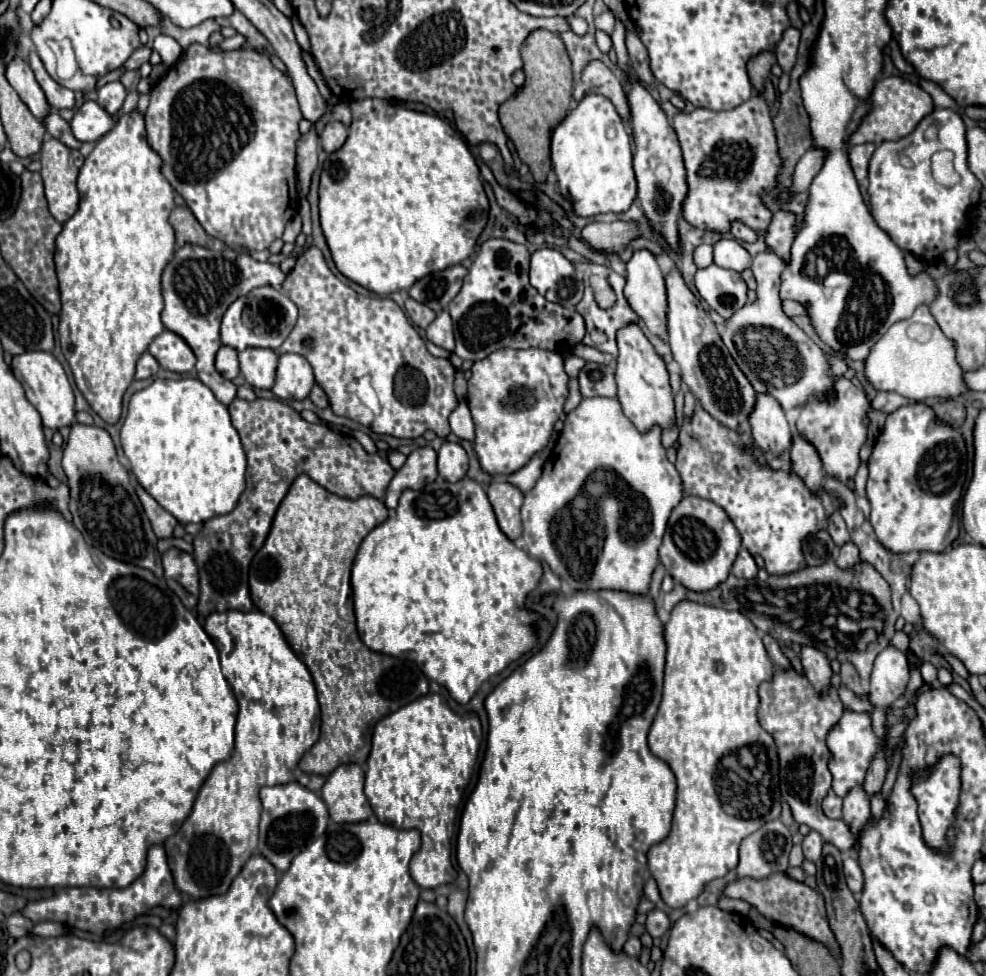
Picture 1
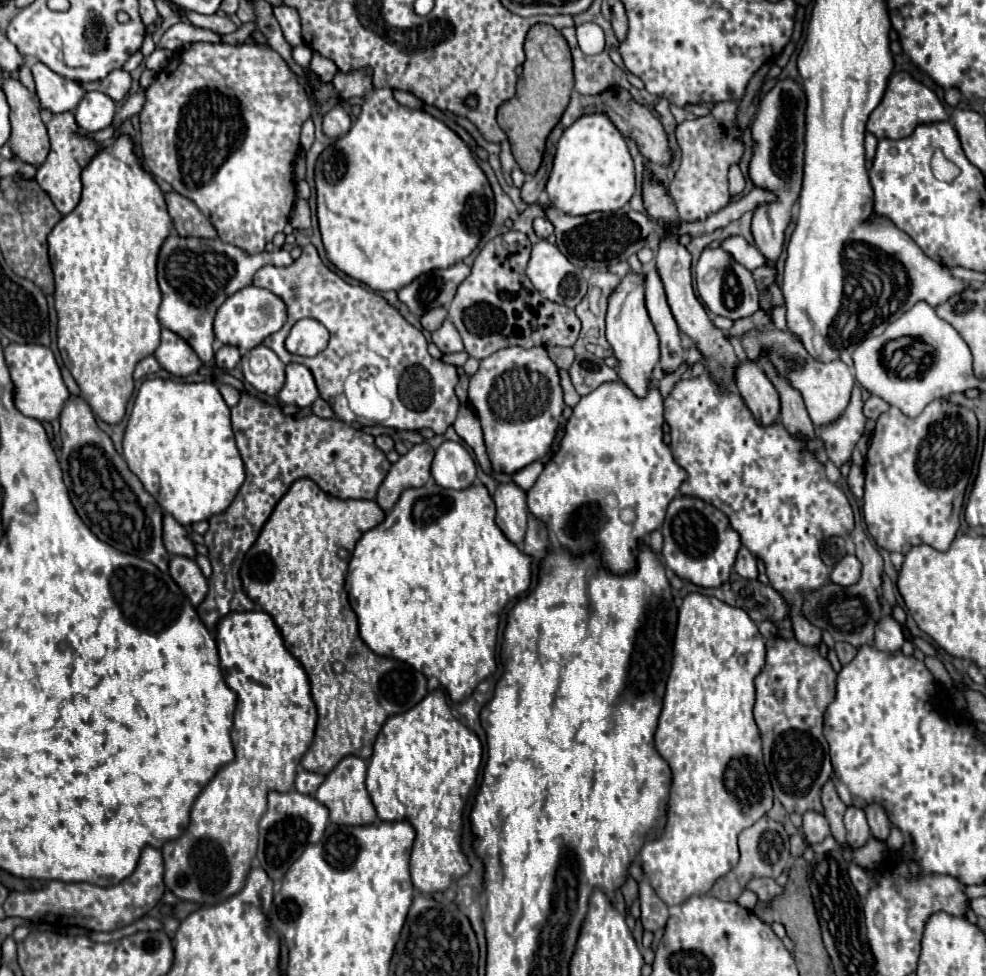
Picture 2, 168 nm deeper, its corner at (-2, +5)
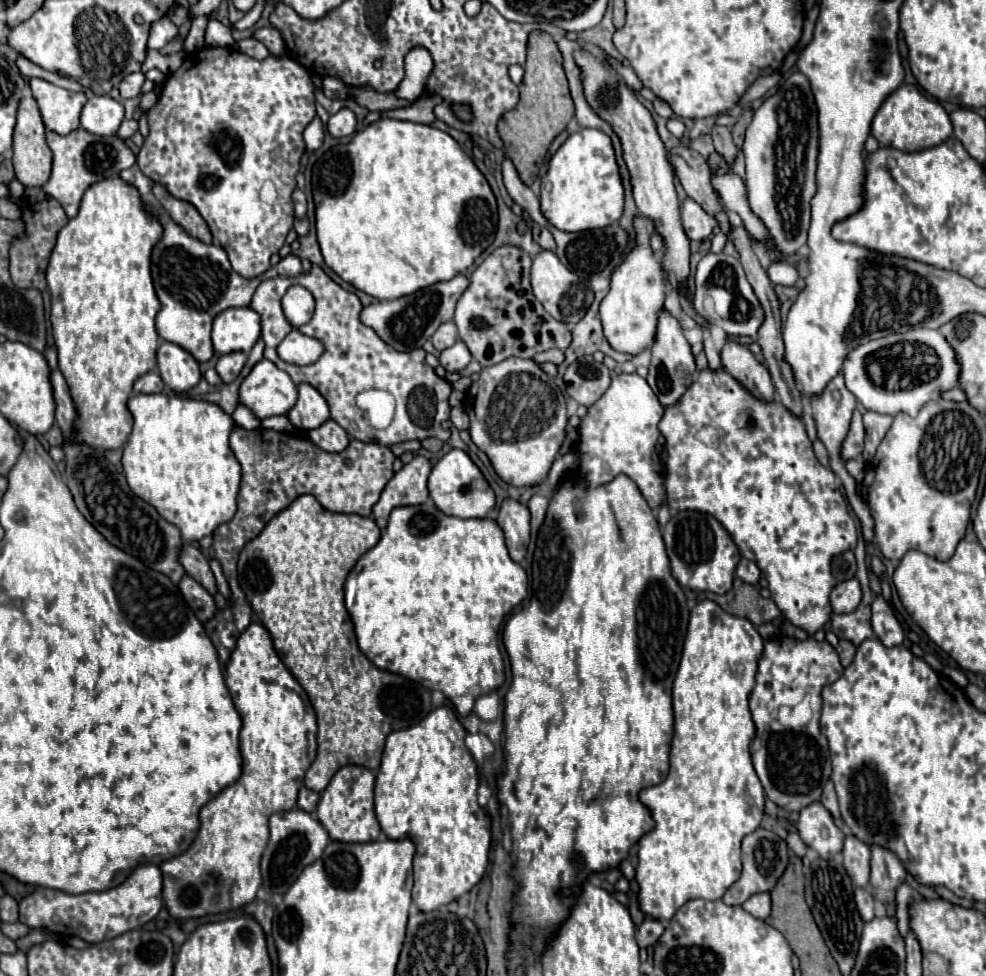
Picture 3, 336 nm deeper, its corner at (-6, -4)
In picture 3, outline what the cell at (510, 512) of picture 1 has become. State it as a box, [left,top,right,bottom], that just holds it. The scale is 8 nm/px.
[498,498,530,562]

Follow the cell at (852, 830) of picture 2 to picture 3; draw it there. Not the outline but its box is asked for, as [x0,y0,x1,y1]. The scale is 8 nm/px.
[844,834,870,886]

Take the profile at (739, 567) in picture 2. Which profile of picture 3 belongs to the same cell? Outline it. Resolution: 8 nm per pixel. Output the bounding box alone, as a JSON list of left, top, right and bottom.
[736,558,760,584]

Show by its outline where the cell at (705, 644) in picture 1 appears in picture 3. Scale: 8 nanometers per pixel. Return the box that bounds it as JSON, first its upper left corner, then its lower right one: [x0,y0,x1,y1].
[638,600,766,922]

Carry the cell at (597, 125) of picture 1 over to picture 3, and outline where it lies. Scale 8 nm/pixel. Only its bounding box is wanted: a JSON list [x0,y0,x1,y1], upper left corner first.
[540,128,624,232]

